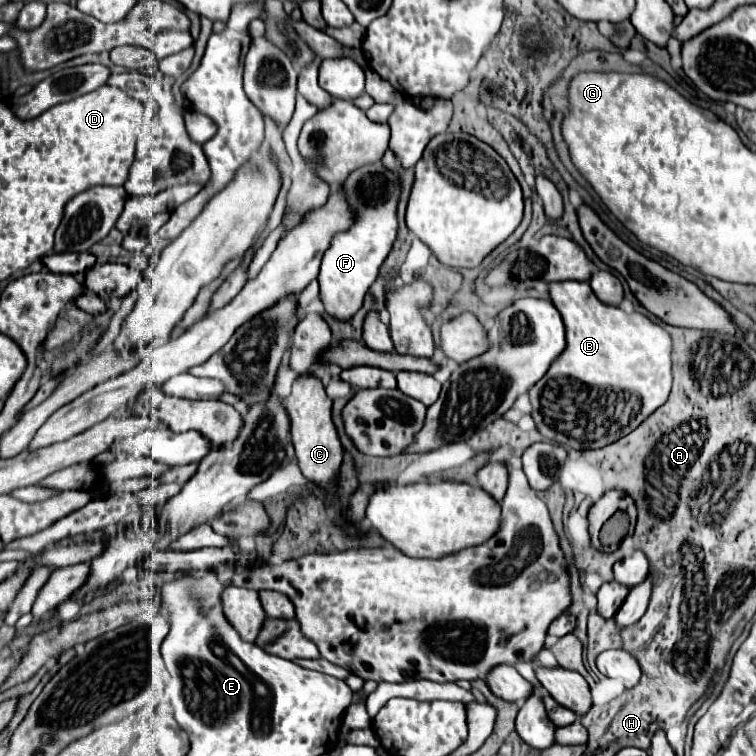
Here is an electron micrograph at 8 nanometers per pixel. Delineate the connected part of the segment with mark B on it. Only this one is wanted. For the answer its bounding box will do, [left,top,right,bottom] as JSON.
[529,281,671,447]

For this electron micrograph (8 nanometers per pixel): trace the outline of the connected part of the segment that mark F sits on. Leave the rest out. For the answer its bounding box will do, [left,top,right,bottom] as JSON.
[317,163,401,321]

